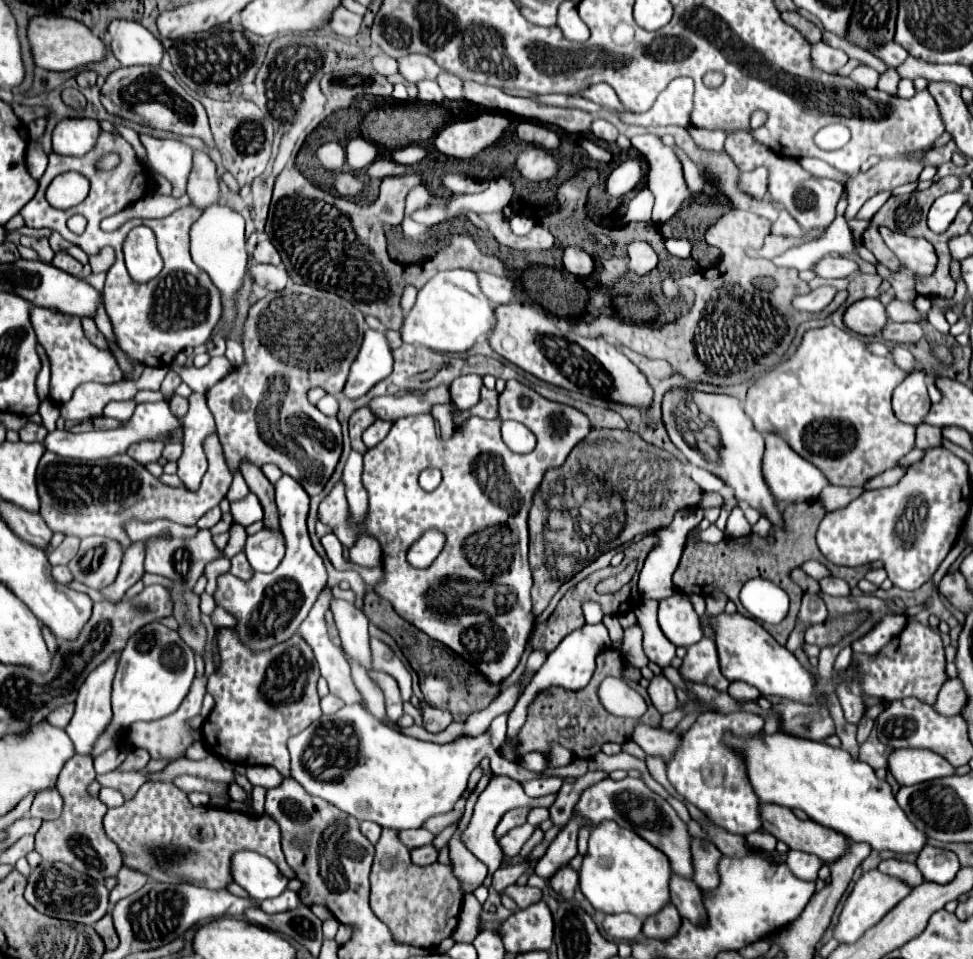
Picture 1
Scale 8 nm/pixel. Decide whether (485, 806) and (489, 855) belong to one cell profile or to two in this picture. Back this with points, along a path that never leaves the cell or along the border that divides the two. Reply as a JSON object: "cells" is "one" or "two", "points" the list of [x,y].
{"cells":"one","points":[[484,831]]}

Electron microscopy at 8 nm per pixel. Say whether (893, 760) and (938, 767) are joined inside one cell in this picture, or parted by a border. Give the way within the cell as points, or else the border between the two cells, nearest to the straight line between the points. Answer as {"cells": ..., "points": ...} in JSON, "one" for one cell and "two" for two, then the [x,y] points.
{"cells":"one","points":[[915,769]]}

